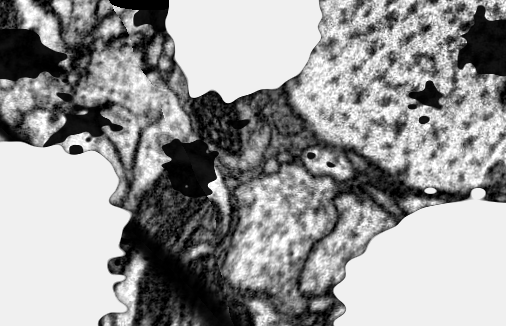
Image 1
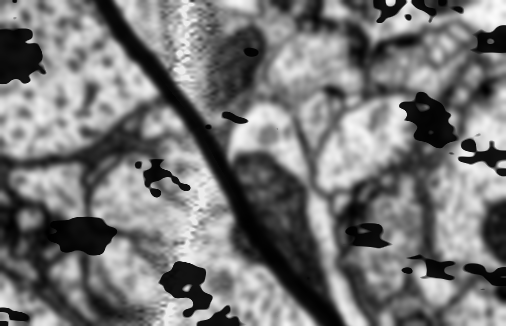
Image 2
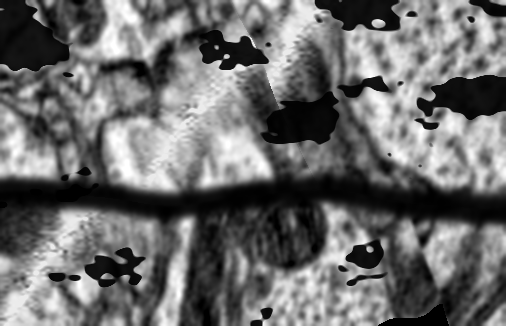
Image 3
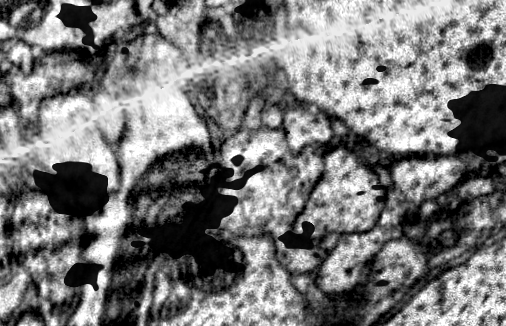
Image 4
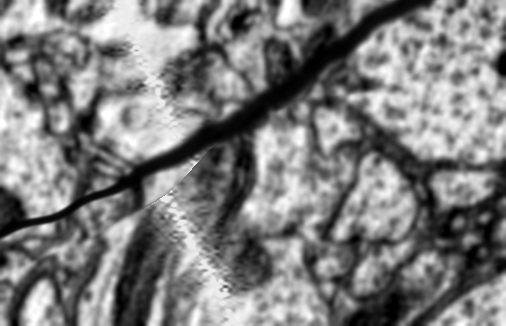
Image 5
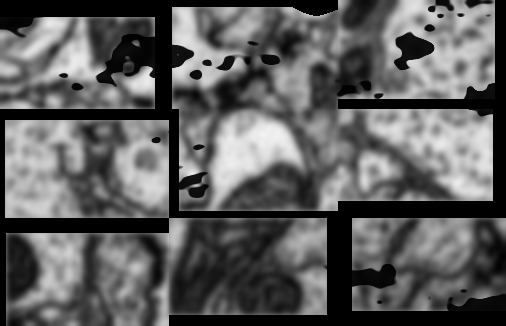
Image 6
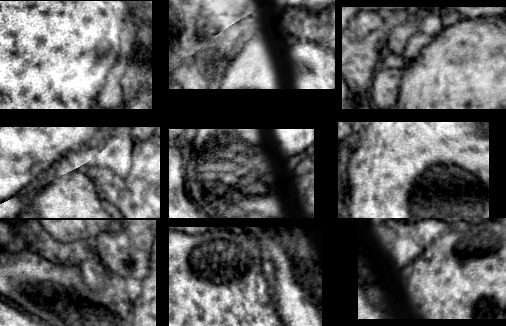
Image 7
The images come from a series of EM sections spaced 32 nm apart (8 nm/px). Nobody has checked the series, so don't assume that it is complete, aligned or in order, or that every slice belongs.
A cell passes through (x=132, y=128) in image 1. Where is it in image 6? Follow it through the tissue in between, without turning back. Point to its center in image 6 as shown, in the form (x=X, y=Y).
(x=196, y=130)

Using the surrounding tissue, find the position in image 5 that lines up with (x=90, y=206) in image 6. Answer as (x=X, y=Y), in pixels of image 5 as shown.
(x=76, y=159)

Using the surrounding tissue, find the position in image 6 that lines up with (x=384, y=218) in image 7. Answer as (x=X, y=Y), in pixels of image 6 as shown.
(x=90, y=300)

